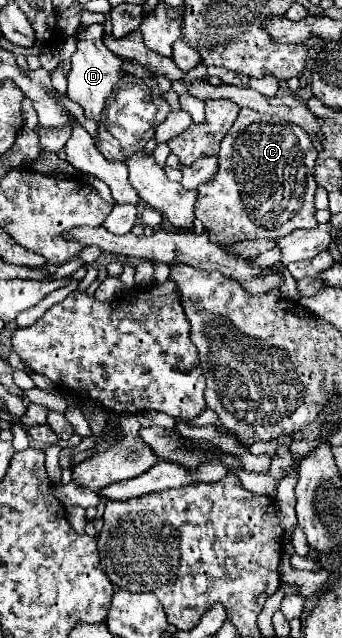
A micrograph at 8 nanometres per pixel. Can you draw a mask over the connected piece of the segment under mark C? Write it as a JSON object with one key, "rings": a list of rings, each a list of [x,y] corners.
{"rings":[[[240,109],[234,127],[220,143],[220,171],[212,183],[198,187],[194,215],[210,231],[210,237],[226,247],[242,239],[276,239],[294,229],[316,227],[312,167],[316,147],[308,133],[294,123],[260,115],[252,109]]]}

